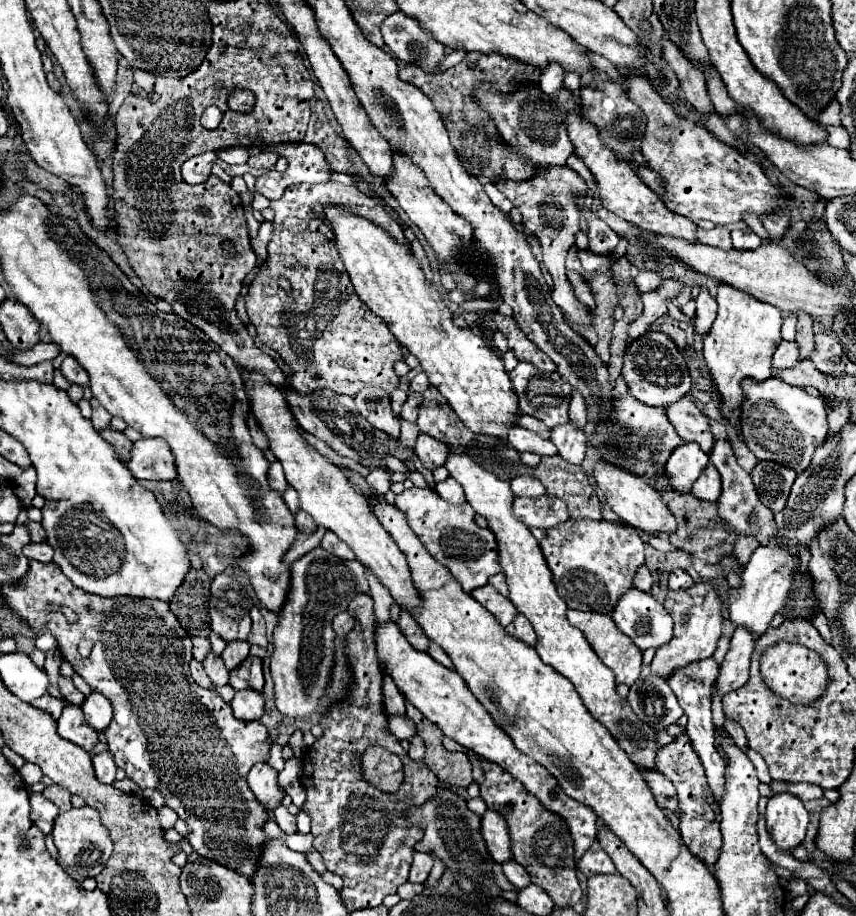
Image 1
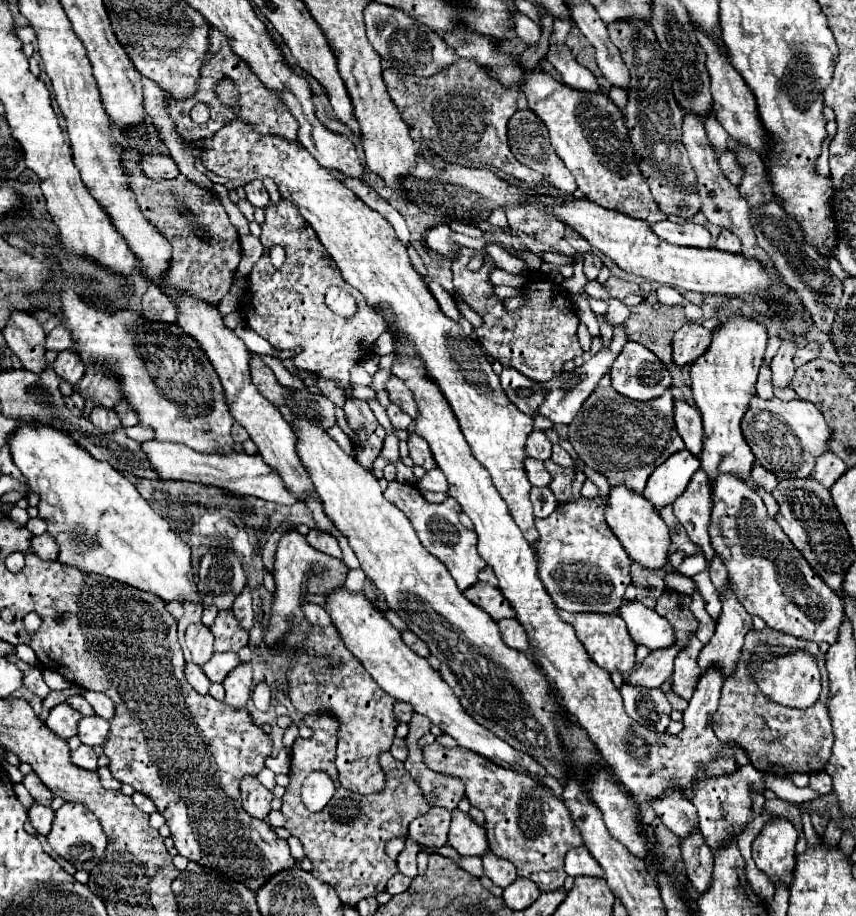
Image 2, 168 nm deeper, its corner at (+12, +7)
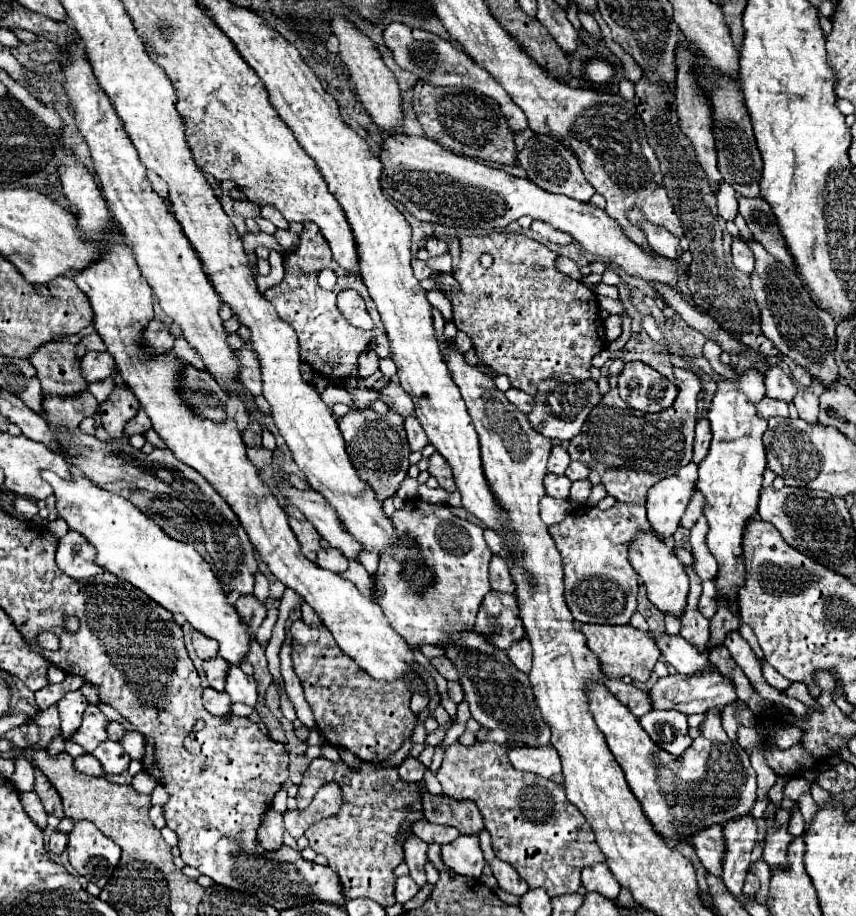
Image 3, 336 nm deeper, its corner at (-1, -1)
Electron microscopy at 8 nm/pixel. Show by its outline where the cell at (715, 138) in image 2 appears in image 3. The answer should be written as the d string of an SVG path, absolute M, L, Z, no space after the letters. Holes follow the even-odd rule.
M722 182L716 192L716 200L718 200L718 212L726 222L738 216L738 200L736 200L736 192L732 186Z

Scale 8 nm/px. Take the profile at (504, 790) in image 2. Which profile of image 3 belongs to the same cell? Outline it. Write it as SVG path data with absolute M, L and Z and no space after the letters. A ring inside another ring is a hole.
M454 742L444 750L444 762L436 778L444 788L444 796L454 800L470 800L478 806L484 826L490 832L492 848L496 858L508 862L530 888L544 888L548 896L562 896L572 894L580 888L580 872L596 862L604 862L604 854L594 840L594 832L586 818L580 814L576 806L572 806L564 794L564 786L542 778L538 774L520 772L510 766L506 758L506 750L510 744L496 744L496 742L476 742L472 746L464 746Z

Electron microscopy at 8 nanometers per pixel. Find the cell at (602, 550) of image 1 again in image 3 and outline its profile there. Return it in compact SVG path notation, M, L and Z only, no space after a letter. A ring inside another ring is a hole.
M616 502L610 510L574 508L560 524L550 526L550 536L564 560L564 598L578 622L628 624L636 612L638 574L628 560L628 546L638 532L650 530L644 506Z

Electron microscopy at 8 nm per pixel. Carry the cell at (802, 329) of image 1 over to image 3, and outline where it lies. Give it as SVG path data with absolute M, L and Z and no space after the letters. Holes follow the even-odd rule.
M800 388L796 398L794 398L794 406L796 406L798 414L802 416L802 420L816 424L816 420L818 420L818 396L814 396L812 390Z

